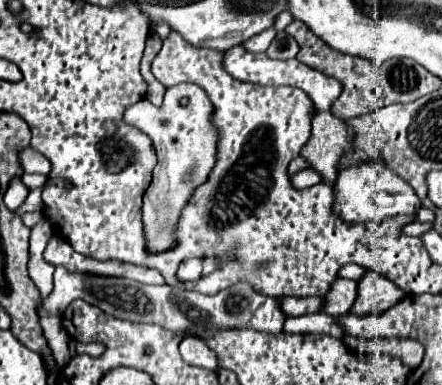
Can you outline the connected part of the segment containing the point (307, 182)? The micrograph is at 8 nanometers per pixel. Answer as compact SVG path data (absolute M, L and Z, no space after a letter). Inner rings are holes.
M306 168L306 170L300 170L298 174L294 174L294 176L290 178L290 182L292 182L292 186L294 186L296 190L304 190L304 188L310 188L310 186L318 184L318 182L320 182L320 176L318 176L318 172L314 172L312 168Z

